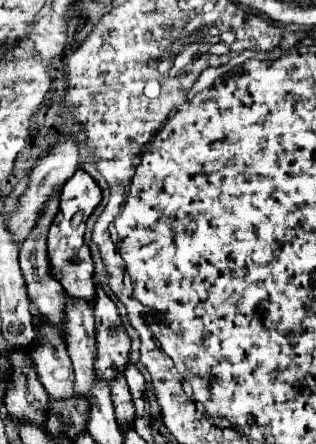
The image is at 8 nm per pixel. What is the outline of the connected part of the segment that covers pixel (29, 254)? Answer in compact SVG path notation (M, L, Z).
M56 196L48 202L48 206L44 210L44 216L38 220L36 228L30 232L30 236L22 244L22 248L20 248L20 268L22 268L24 280L26 280L30 300L36 304L40 314L48 314L48 318L52 318L52 326L56 326L60 330L60 310L64 310L64 302L60 302L60 294L64 294L64 288L48 272L48 250L46 250L46 234L48 234L48 228L52 224L54 216L56 216L58 202L60 202L60 198L56 198Z

